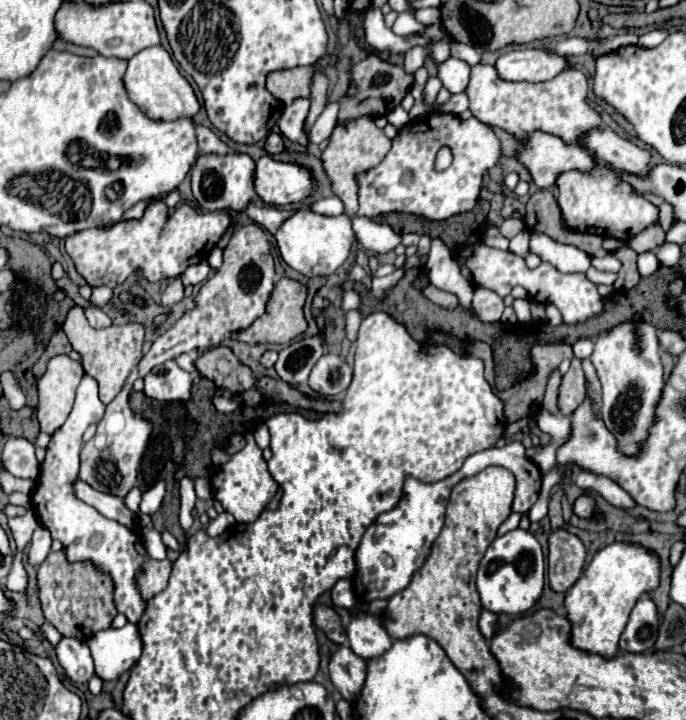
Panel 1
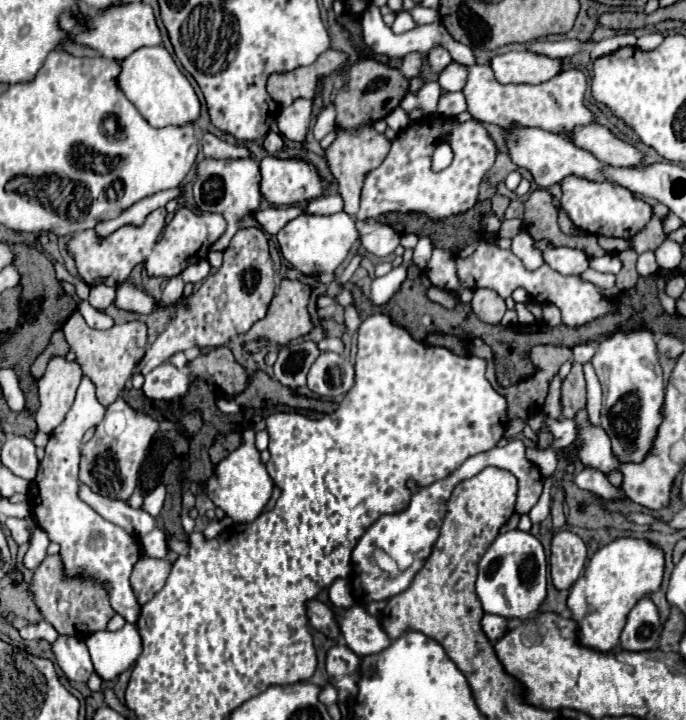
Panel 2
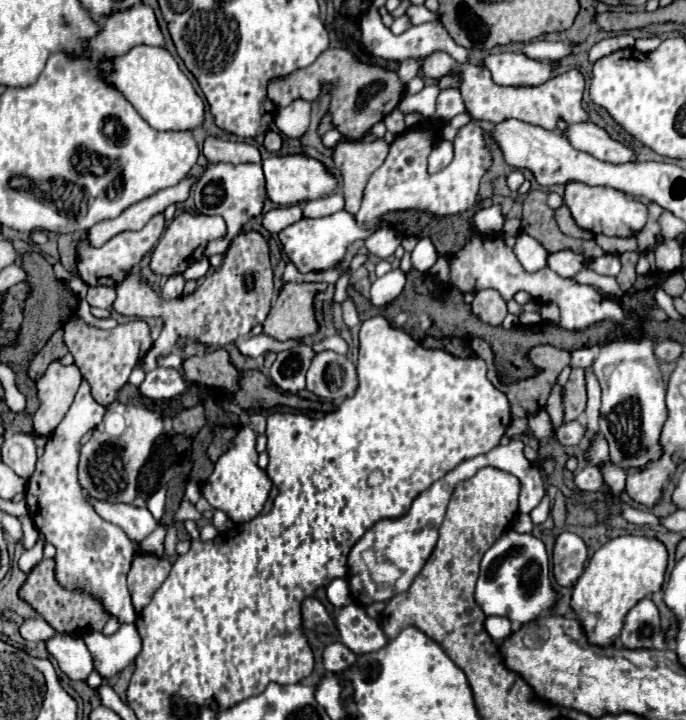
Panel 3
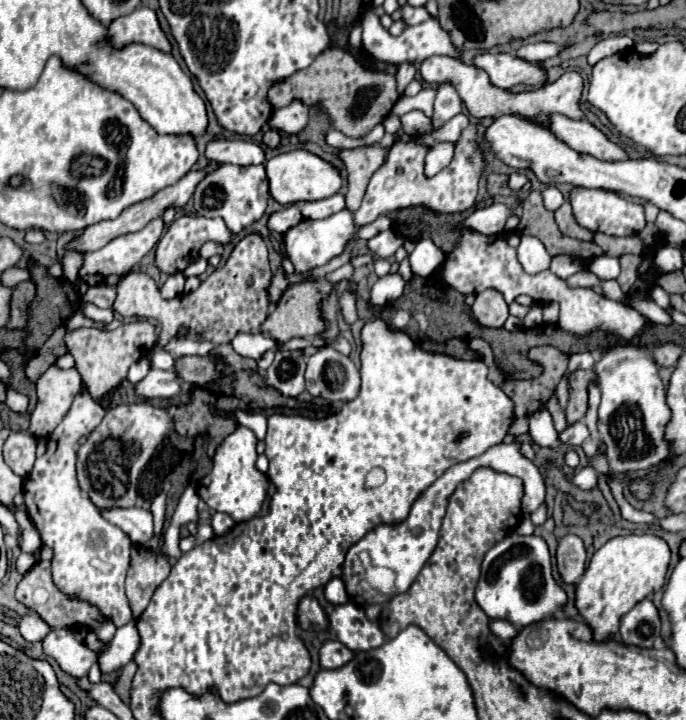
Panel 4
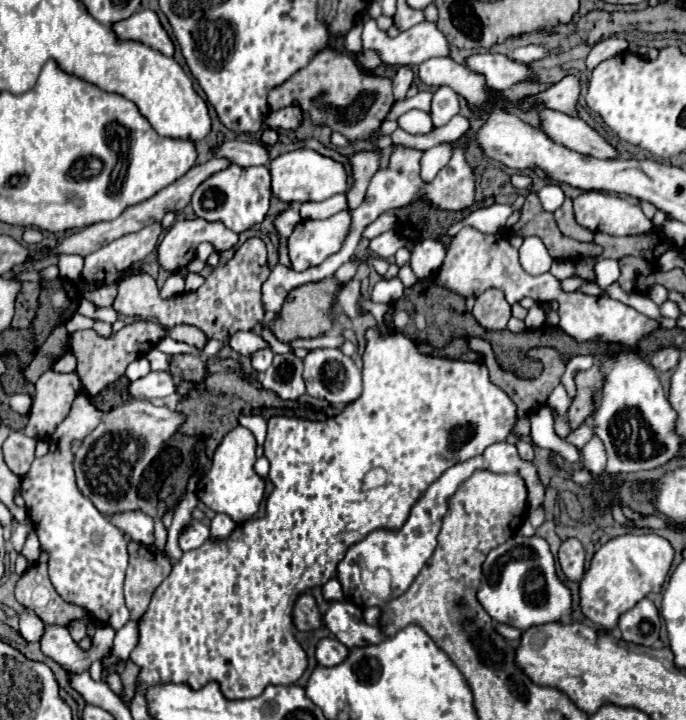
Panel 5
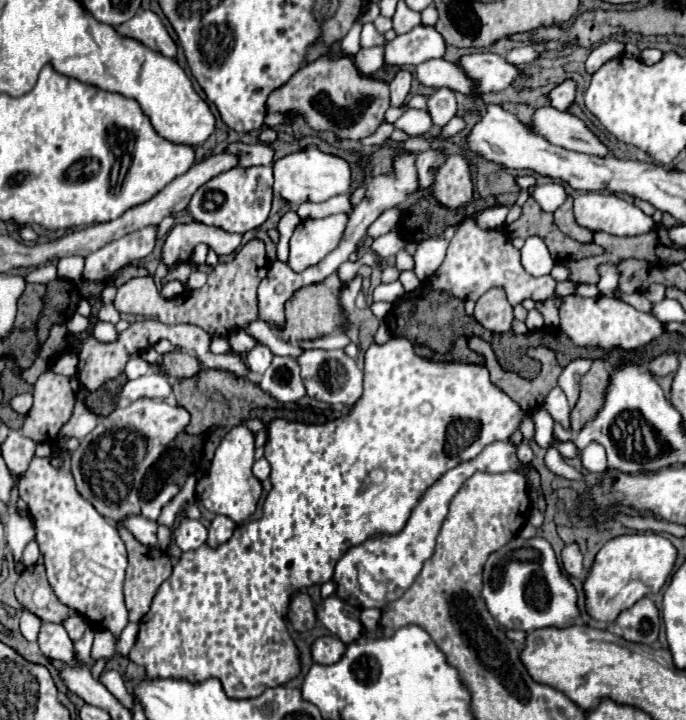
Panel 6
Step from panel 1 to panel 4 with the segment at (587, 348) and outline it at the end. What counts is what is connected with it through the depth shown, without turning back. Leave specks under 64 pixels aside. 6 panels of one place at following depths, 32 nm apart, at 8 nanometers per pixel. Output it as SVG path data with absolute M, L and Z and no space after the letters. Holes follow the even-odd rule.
M590 350L590 352L576 352L570 356L568 364L568 374L574 372L576 368L592 368L594 362L600 358L600 350Z

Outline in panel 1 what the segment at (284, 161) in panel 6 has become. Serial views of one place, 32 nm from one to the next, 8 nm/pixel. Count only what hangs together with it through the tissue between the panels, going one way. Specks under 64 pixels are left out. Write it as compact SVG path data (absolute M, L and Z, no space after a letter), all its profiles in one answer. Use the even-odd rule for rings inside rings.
M262 156L256 162L256 196L268 206L284 206L304 200L314 192L314 180L306 168L276 162Z

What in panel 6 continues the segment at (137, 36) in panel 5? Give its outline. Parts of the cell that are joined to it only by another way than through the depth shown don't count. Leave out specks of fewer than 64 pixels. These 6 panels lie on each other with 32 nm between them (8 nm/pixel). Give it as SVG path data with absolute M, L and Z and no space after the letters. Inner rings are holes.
M142 10L142 14L136 14L132 20L120 24L120 28L116 28L116 30L122 36L134 38L134 40L142 42L144 46L148 46L168 58L174 58L174 54L176 54L174 40L170 38L164 24L152 10Z

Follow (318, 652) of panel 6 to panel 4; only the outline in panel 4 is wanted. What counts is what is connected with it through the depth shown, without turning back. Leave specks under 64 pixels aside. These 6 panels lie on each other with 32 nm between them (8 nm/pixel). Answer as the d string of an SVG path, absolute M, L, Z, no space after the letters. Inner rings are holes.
M338 640L326 642L320 650L320 662L324 668L340 668L340 664L348 664L352 656L354 652L348 650L344 644L338 644Z

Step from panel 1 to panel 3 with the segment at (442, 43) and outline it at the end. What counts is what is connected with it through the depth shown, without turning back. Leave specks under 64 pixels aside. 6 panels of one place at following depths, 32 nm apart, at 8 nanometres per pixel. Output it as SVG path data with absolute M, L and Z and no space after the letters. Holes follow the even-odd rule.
M434 52L428 56L422 64L422 72L426 78L440 80L444 74L450 70L458 70L464 74L460 94L466 102L468 114L474 120L488 120L492 124L500 124L500 120L524 120L526 124L536 124L546 130L556 130L556 120L564 120L566 124L576 124L576 122L588 122L588 112L582 108L582 96L586 88L586 80L578 70L568 70L540 86L500 86L492 80L492 74L484 66L474 66L474 64L458 64L452 60L446 52Z

